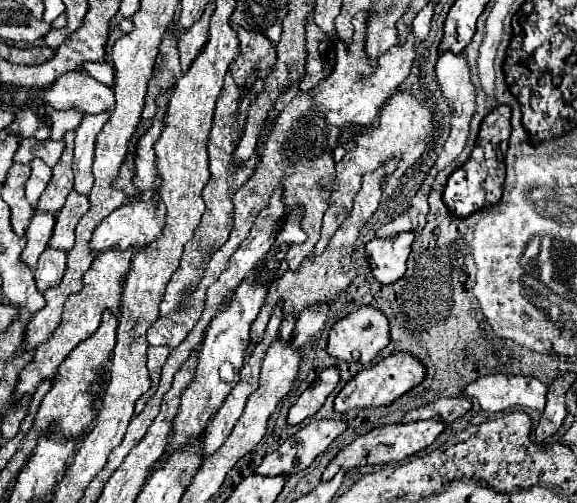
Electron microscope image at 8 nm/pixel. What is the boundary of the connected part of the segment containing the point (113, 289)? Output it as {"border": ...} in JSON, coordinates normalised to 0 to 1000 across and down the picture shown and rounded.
{"border":[[[222,493],[215,501],[211,497],[184,497],[184,501],[166,509],[156,537],[146,545],[142,577],[118,588],[118,600],[111,604],[111,624],[107,624],[104,648],[94,656],[87,676],[80,676],[73,688],[66,688],[59,696],[55,720],[49,720],[45,732],[35,740],[35,751],[31,751],[31,763],[28,763],[31,767],[28,791],[42,787],[42,783],[59,783],[69,759],[90,755],[97,748],[101,724],[132,692],[132,684],[139,684],[156,664],[163,664],[163,656],[170,656],[177,620],[184,612],[191,612],[194,620],[201,620],[208,612],[211,557],[218,553],[218,545],[225,537],[225,517],[229,517],[229,493]]]}

